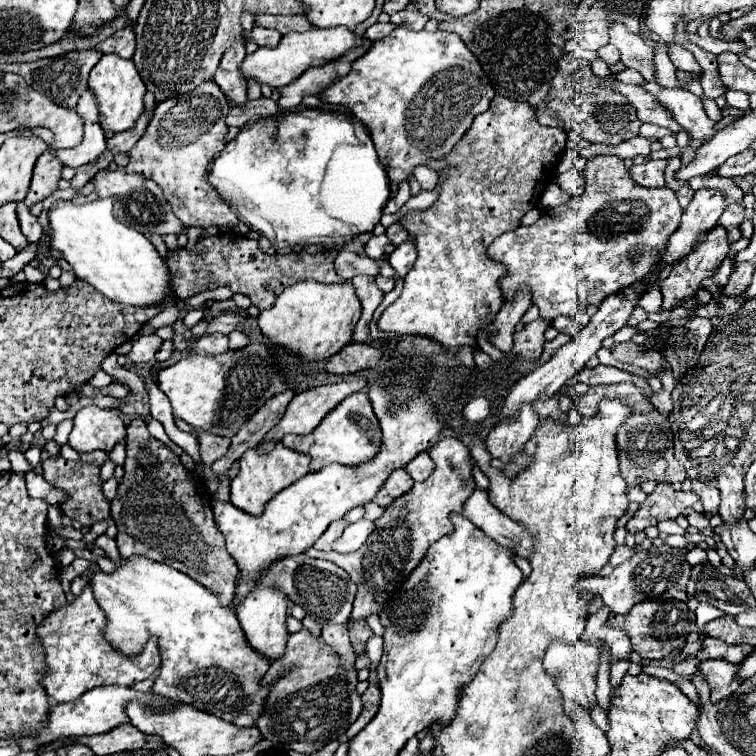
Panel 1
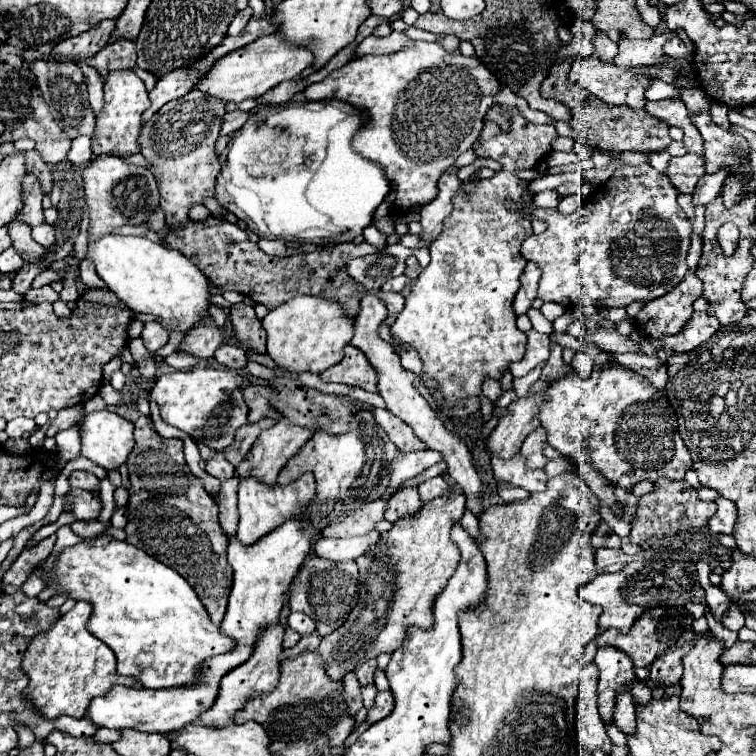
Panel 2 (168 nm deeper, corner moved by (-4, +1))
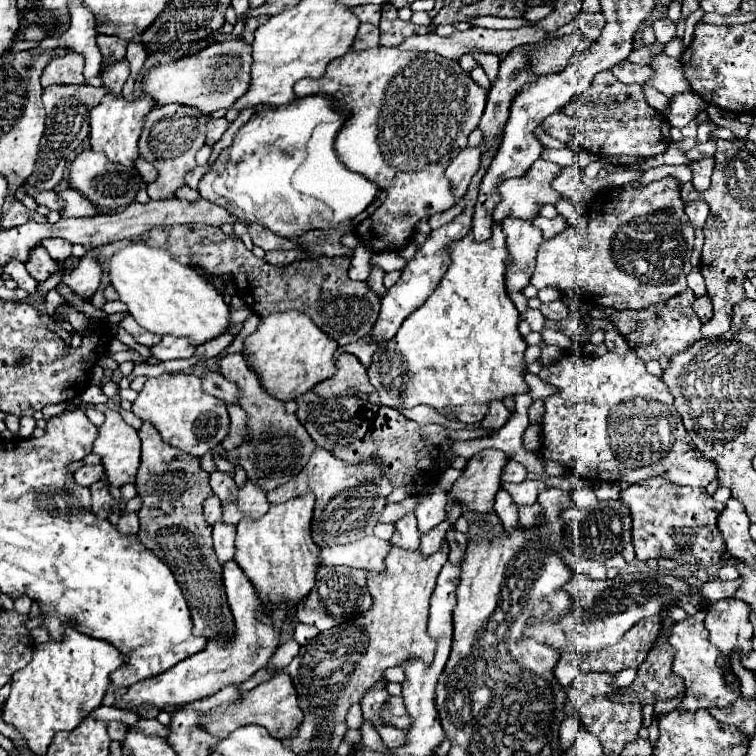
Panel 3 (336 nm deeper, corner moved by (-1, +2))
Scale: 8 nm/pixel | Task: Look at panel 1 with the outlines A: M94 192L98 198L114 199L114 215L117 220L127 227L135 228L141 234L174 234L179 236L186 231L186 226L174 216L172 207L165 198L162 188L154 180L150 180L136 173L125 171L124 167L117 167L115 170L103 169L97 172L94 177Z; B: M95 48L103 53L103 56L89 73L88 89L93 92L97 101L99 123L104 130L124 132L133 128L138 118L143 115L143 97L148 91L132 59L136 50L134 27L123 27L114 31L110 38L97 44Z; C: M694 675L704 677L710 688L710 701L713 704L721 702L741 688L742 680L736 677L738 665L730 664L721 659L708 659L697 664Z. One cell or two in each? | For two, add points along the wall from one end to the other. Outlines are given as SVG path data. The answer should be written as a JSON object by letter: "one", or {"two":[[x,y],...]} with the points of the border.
{"A":"one","B":{"two":[[103,54],[113,52],[131,59]]},"C":"one"}

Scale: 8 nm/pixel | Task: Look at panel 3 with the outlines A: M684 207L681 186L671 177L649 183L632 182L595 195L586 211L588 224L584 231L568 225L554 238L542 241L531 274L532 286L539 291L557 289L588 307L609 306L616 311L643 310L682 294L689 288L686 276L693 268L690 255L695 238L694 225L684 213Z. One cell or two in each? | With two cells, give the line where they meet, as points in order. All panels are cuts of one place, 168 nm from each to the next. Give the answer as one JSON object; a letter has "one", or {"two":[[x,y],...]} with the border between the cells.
{"A":"one"}

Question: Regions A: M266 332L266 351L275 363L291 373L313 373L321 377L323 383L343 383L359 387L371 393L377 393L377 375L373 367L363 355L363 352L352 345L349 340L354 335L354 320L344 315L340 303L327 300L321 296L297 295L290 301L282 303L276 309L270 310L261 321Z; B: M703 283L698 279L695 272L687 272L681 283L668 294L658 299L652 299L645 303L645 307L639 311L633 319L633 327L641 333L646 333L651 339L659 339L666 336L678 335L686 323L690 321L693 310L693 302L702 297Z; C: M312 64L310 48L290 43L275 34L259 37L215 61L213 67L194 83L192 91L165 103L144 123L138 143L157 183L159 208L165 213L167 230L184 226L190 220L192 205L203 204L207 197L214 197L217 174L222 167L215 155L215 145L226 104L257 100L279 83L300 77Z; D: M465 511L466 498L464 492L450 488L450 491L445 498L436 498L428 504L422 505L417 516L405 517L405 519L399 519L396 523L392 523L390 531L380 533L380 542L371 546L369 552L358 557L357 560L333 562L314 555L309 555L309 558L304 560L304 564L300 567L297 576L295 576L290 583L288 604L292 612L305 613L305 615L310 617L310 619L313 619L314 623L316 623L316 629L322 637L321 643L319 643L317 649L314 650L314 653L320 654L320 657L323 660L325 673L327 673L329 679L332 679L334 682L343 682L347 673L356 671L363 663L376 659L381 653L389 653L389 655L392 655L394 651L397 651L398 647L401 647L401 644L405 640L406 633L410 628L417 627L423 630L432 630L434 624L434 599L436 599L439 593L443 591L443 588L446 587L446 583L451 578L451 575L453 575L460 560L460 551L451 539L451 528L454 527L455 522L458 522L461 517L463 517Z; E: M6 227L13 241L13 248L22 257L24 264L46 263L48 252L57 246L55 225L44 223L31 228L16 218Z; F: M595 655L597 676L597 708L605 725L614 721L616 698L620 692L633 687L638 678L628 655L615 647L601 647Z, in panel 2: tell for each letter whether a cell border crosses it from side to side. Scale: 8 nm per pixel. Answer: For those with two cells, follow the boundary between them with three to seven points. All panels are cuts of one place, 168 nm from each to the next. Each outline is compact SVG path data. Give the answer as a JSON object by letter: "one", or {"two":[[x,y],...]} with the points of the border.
{"A":{"two":[[347,344],[343,348],[342,358],[318,374]]},"B":"one","C":{"two":[[192,90],[202,90],[206,94],[216,96],[226,103]]},"D":{"two":[[356,560],[359,584],[357,586],[359,594],[356,605],[335,630],[322,636]]},"E":{"two":[[32,228],[32,238],[48,251]]},"F":"one"}

